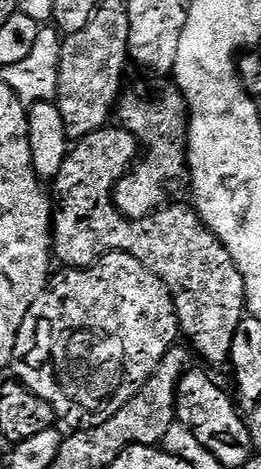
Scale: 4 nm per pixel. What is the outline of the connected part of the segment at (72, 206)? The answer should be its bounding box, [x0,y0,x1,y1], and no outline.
[50,124,245,351]

